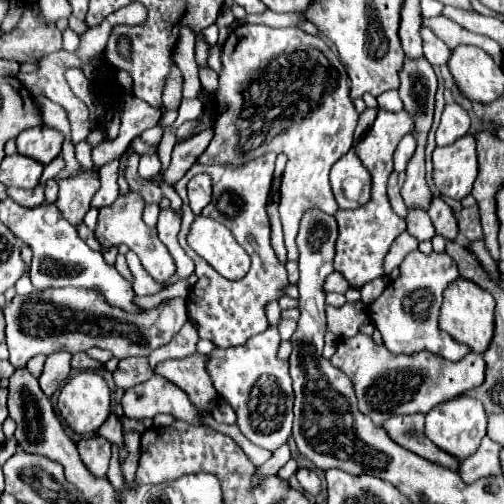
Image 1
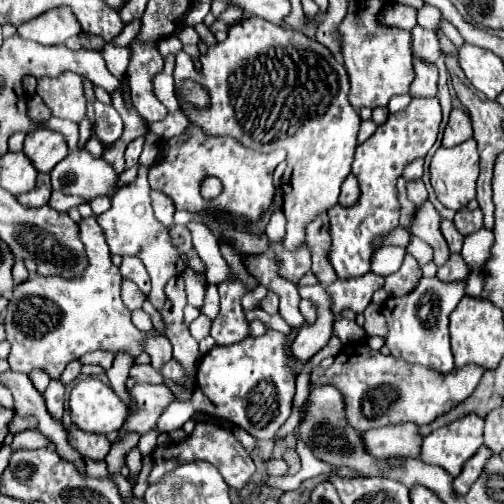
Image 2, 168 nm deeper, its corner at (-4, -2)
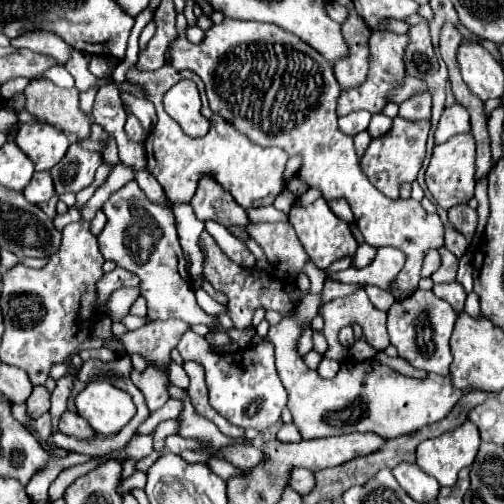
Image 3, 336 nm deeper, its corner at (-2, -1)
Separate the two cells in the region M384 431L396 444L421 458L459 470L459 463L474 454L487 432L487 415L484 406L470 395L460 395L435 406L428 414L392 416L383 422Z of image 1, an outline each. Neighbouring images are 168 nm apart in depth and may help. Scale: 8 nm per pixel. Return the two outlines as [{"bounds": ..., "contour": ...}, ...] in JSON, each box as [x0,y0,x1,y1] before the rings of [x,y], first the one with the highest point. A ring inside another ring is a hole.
[{"bounds":[424,395,487,463],"contour":[[[460,395],[435,406],[425,414],[424,434],[434,443],[437,449],[456,457],[458,463],[474,454],[485,438],[487,432],[487,415],[484,406],[470,395]]]},{"bounds":[383,414,459,470],"contour":[[[407,414],[392,416],[383,422],[384,431],[396,444],[421,458],[447,466],[452,470],[459,470],[456,457],[437,449],[436,445],[424,434],[425,415]]]}]

